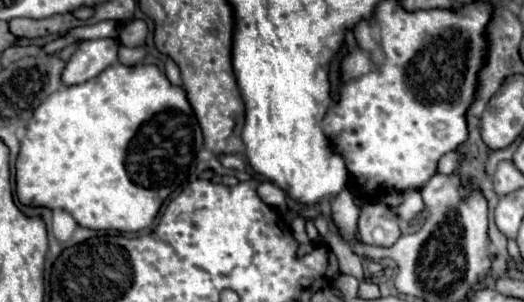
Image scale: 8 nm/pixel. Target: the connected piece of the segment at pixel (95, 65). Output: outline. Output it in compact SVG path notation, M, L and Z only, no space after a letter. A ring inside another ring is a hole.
M114 39L82 41L62 71L62 83L78 85L96 77L106 67L118 63L116 49L118 43Z

